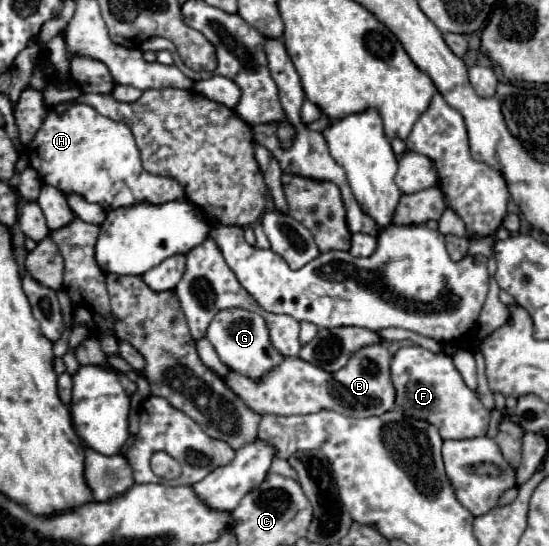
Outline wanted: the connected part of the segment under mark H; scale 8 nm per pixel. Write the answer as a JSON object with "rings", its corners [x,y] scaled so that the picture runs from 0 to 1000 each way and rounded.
{"rings":[[[151,189],[129,192],[115,211],[93,203],[56,266],[49,266],[49,284],[53,302],[71,317],[78,335],[115,353],[144,353],[158,368],[180,372],[191,386],[257,368],[293,375],[337,357],[319,328],[275,321],[257,306],[253,273],[228,225],[188,214]]]}

